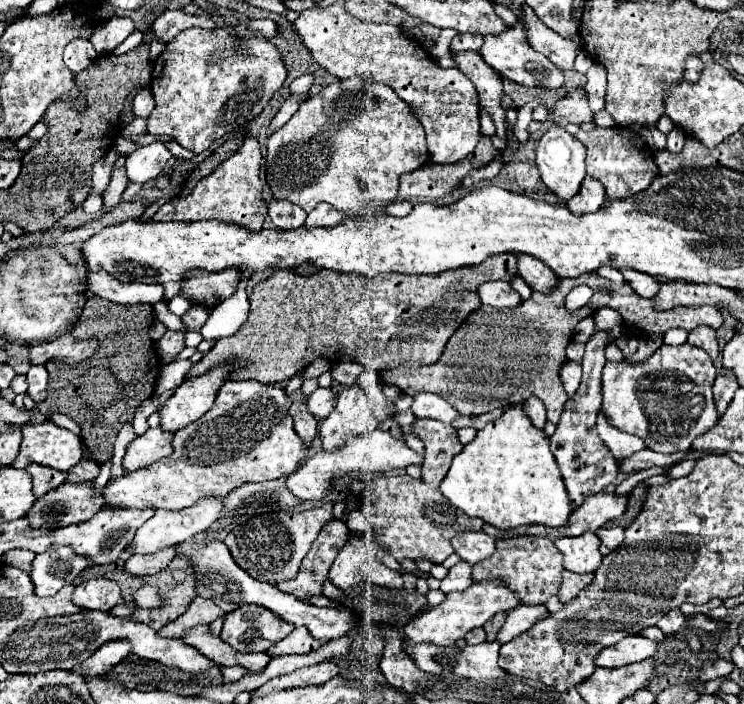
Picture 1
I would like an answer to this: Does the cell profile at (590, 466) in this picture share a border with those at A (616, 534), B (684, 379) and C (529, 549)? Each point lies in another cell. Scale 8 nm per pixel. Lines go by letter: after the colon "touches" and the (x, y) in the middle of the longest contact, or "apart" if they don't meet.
A: apart
B: touches (600, 385)
C: apart

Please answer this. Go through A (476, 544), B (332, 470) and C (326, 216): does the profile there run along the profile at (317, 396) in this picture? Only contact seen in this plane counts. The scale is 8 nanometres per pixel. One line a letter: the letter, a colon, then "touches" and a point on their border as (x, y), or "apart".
A: apart
B: apart
C: apart

